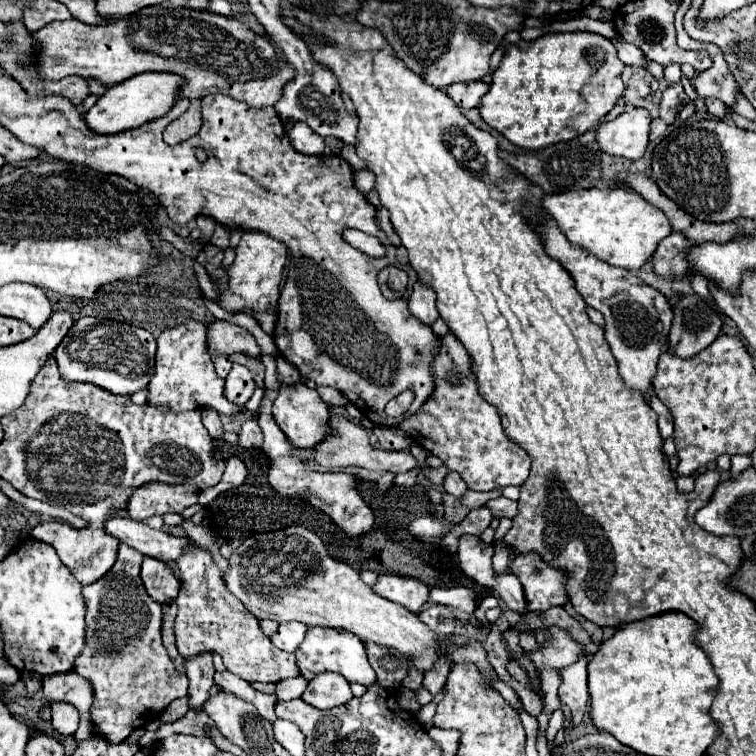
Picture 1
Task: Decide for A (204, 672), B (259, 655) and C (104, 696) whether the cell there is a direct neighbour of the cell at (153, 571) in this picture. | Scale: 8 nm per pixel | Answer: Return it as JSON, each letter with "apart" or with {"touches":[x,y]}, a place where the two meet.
{"A":"apart","B":{"touches":[180,586]},"C":{"touches":[143,584]}}

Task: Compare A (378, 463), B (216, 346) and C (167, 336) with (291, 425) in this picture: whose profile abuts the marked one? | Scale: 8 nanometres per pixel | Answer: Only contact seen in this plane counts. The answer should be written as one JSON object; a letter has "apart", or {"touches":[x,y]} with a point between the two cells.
{"A":{"touches":[321,441]},"B":"apart","C":"apart"}

